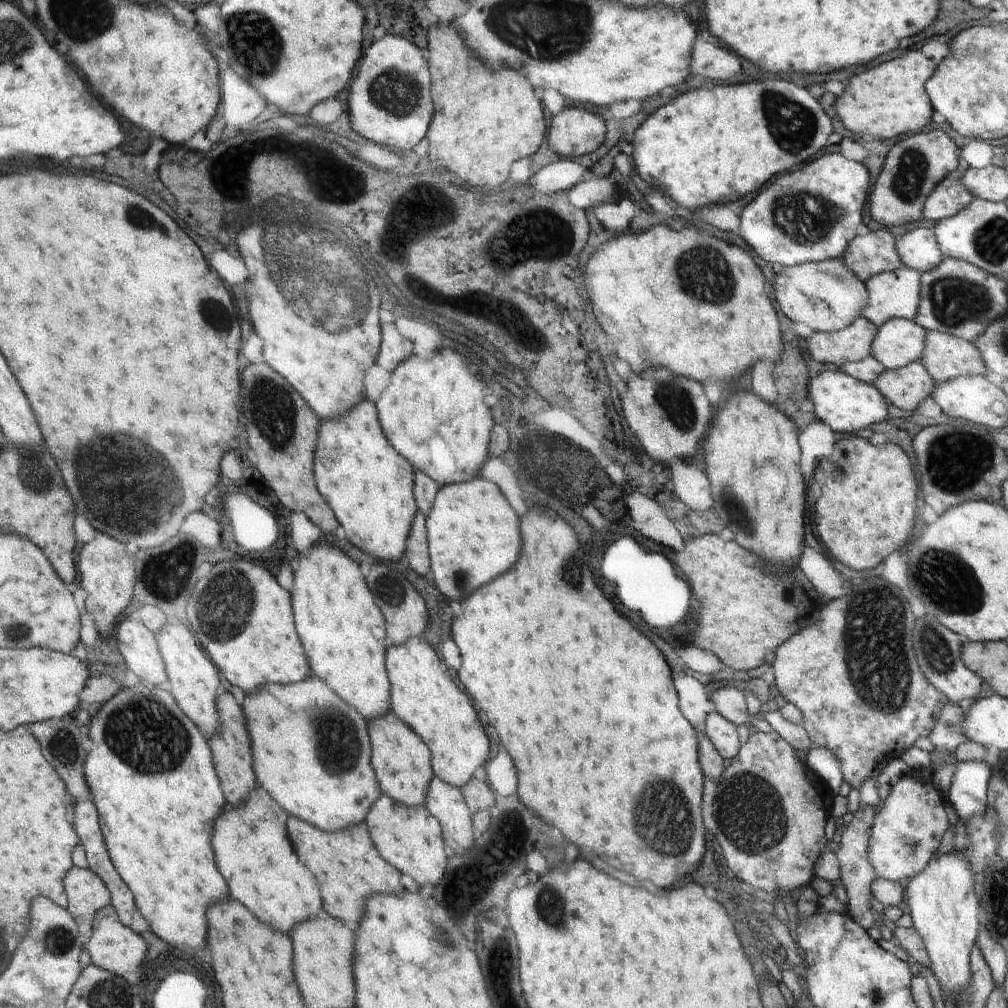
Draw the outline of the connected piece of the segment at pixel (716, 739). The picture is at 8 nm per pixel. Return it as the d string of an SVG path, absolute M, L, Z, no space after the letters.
M714 711L707 716L704 726L706 736L713 742L723 760L732 760L741 747L738 731L729 720Z

